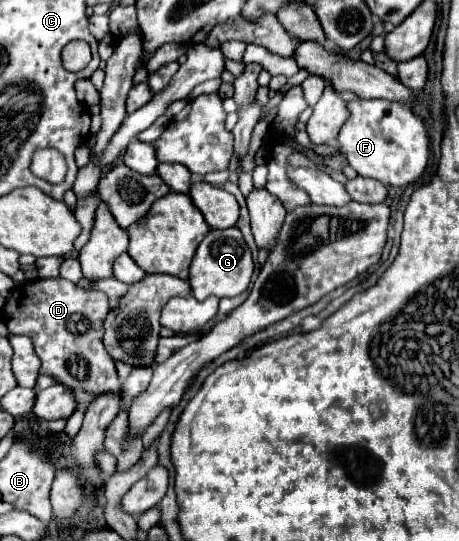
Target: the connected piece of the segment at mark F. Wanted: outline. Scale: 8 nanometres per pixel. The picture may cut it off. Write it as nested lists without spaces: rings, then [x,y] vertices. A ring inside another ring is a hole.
[[[354,98],[348,104],[348,120],[338,136],[338,152],[344,154],[350,168],[364,178],[374,178],[384,186],[414,184],[428,166],[430,140],[426,126],[410,106],[390,100]]]

